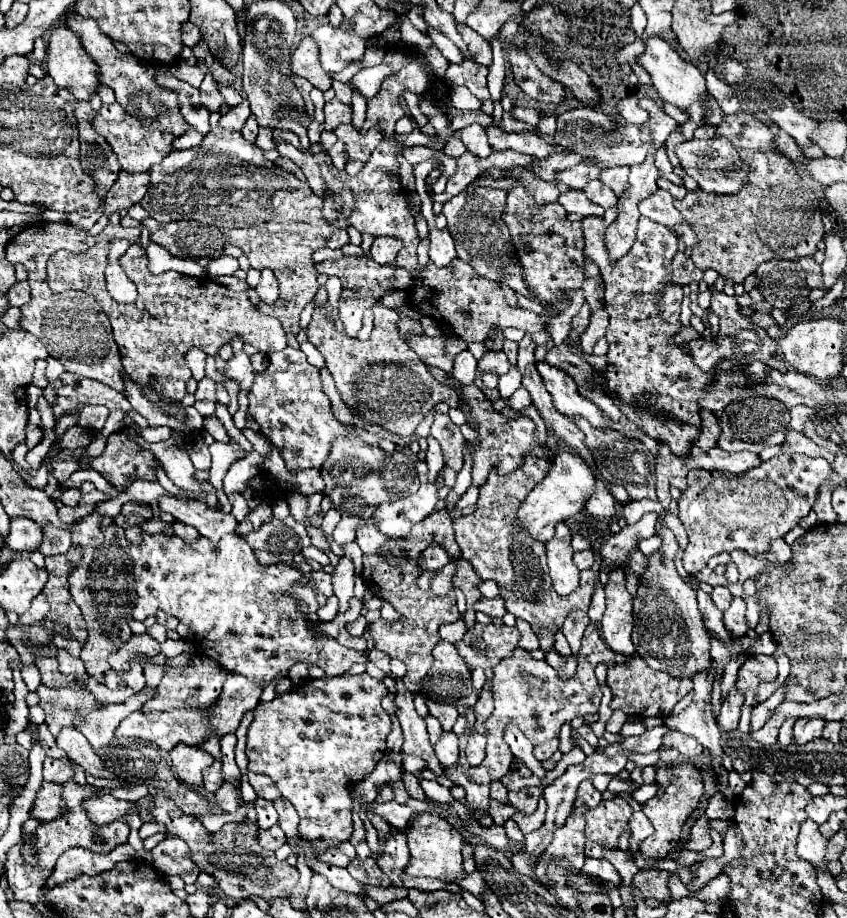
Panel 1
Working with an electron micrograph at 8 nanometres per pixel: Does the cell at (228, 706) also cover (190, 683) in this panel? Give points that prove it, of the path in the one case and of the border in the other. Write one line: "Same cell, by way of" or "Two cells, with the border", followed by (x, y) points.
Two cells, with the border (139, 711), (148, 713), (170, 711), (173, 709), (212, 709), (216, 702), (219, 702), (223, 683), (227, 678), (228, 672)

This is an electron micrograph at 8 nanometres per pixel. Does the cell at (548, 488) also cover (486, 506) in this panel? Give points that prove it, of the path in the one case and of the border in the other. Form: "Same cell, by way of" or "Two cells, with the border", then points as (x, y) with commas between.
Two cells, with the border (516, 528), (517, 511), (520, 509), (521, 503), (546, 477), (546, 474), (549, 472), (550, 462)

